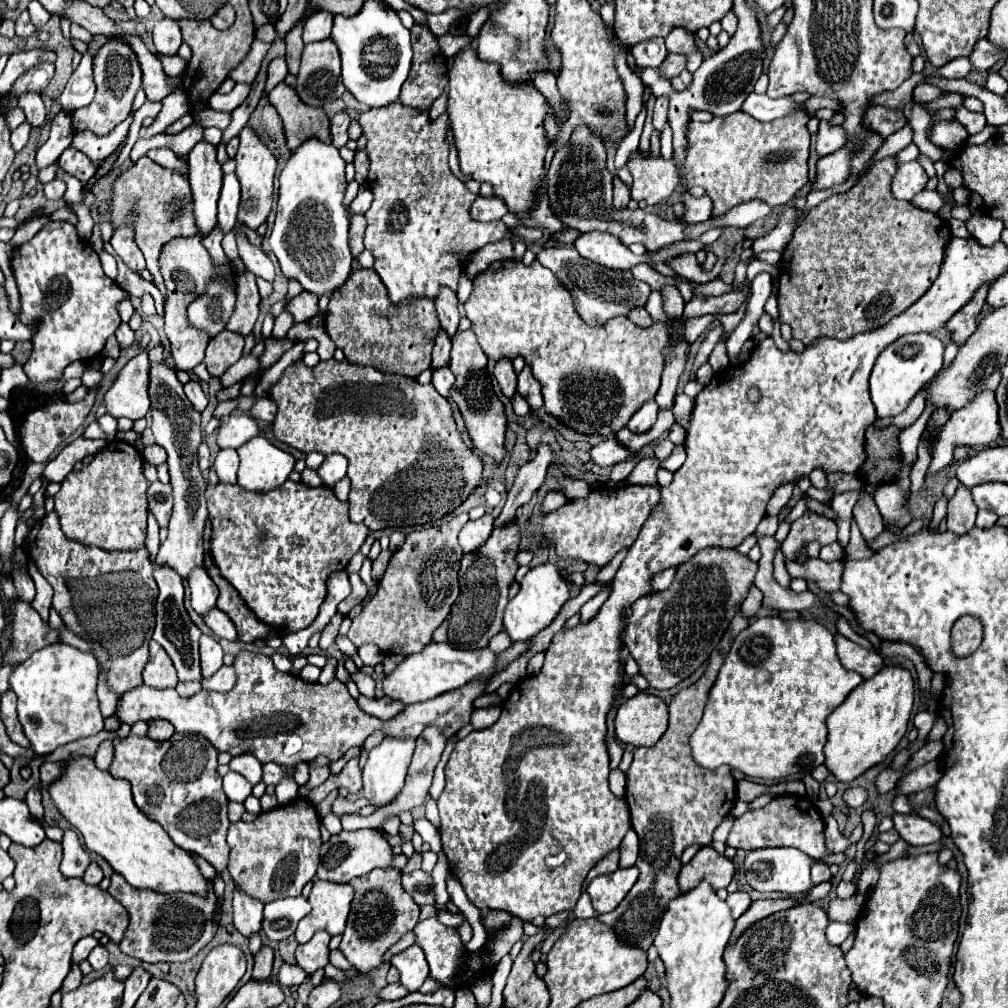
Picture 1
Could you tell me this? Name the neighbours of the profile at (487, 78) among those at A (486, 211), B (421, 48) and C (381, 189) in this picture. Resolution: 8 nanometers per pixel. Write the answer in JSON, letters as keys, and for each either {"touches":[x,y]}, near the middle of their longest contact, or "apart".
{"A":{"touches":[504,201]},"B":{"touches":[447,75]},"C":{"touches":[448,120]}}

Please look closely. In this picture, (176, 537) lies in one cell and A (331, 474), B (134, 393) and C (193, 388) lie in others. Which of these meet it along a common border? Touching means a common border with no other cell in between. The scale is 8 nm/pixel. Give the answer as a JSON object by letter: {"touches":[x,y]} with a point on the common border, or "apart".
{"A":"apart","B":{"touches":[147,389]},"C":{"touches":[190,400]}}

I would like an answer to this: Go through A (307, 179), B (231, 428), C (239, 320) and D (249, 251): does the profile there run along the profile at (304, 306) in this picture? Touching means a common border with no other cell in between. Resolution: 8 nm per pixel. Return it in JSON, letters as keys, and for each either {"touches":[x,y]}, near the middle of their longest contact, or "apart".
{"A":{"touches":[311,292]},"B":"apart","C":"apart","D":"apart"}

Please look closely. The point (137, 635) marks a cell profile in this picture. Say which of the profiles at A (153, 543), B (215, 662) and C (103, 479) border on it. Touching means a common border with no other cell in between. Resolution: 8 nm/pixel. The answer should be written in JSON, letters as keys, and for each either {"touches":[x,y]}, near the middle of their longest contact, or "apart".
{"A":{"touches":[149,556]},"B":"apart","C":{"touches":[87,544]}}

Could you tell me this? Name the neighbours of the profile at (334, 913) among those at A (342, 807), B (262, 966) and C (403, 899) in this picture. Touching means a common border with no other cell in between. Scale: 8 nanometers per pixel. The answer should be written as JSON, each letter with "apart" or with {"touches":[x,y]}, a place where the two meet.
{"A":"apart","B":"apart","C":{"touches":[349,906]}}

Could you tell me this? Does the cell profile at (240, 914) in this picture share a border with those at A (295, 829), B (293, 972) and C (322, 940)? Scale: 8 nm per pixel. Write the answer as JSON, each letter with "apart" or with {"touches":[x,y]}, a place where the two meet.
{"A":{"touches":[249,895]},"B":"apart","C":"apart"}

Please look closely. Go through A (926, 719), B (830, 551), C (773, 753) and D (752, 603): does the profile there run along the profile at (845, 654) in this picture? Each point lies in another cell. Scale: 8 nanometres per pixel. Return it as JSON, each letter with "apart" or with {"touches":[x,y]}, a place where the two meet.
{"A":"apart","B":"apart","C":{"touches":[840,661]},"D":"apart"}

